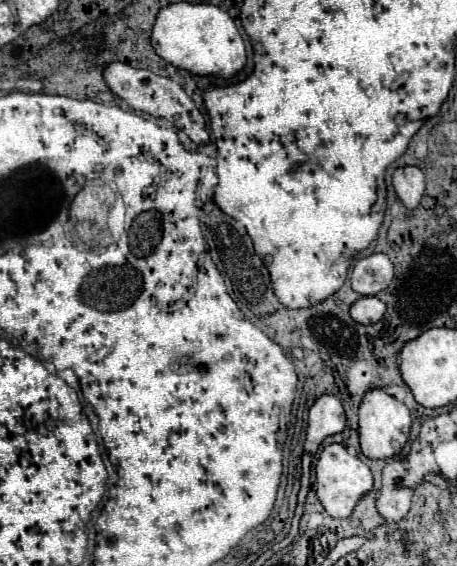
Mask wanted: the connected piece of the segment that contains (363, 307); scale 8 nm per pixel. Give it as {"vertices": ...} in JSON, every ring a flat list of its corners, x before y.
{"vertices":[[360,297,350,307,352,319,362,325,370,325,370,323,380,321,384,311,386,311,386,305,378,297]]}

